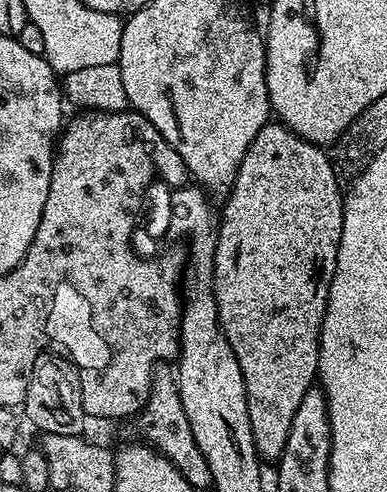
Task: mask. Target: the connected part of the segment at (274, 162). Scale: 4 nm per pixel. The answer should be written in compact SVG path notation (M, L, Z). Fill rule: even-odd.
M270 123L264 125L251 139L251 147L243 155L243 163L239 163L237 178L224 198L225 210L219 213L217 230L217 246L213 260L213 294L217 304L217 318L221 329L227 335L227 343L231 343L231 351L235 351L235 359L239 359L239 371L243 371L243 383L247 387L247 411L251 415L251 431L255 439L257 456L266 462L273 463L283 455L283 447L287 447L287 435L291 435L291 422L295 420L295 411L299 411L299 403L303 403L303 395L314 388L318 380L317 364L319 363L319 343L321 342L321 324L325 318L325 308L329 298L331 279L335 271L335 259L339 251L339 239L343 231L343 185L337 182L337 173L329 162L324 148L299 135L295 135L285 125Z

